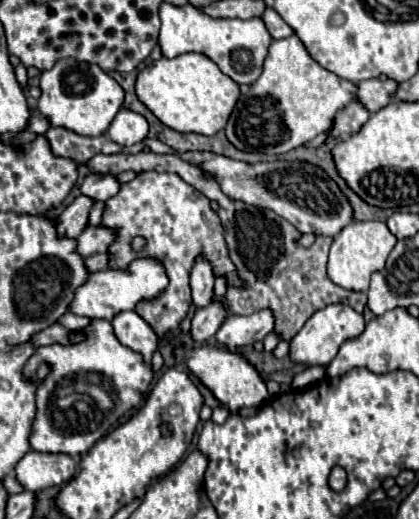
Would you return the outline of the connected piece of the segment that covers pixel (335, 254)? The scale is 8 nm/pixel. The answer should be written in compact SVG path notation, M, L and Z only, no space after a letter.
M351 222L347 224L333 240L331 252L329 252L329 264L327 272L329 278L347 290L359 290L367 292L369 290L369 278L373 272L385 268L385 260L389 252L395 248L397 238L389 232L389 228L383 222Z

